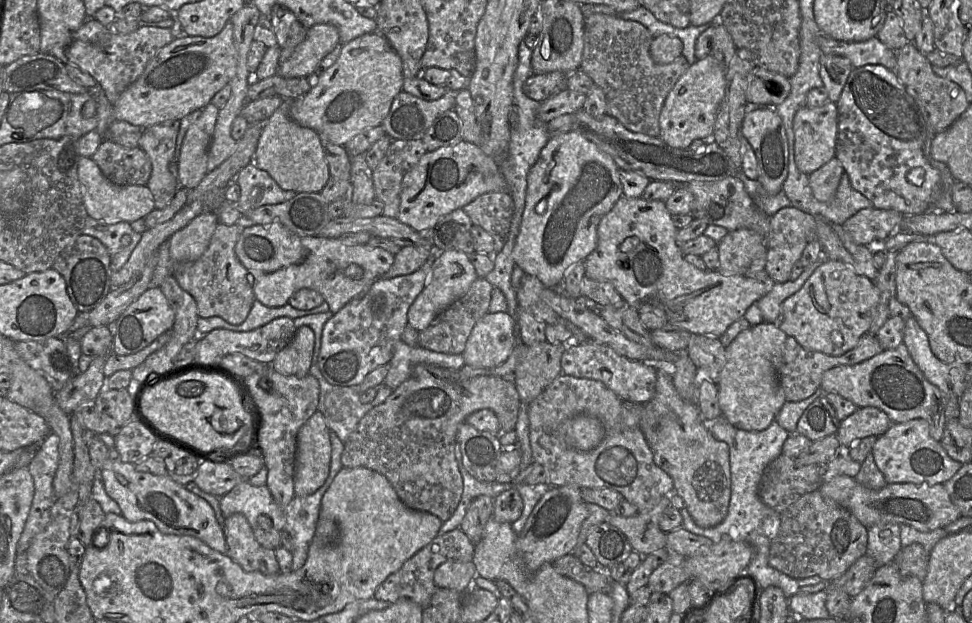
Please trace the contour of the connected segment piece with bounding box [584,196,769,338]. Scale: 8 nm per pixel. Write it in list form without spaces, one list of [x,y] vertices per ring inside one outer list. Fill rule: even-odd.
[[[622,196],[599,221],[597,247],[584,260],[584,276],[611,283],[625,303],[637,311],[644,306],[659,307],[665,312],[669,324],[692,335],[719,338],[732,323],[744,317],[752,304],[768,293],[769,283],[744,275],[724,275],[718,270],[697,269],[684,260],[681,245],[676,241],[677,231],[664,201]]]

